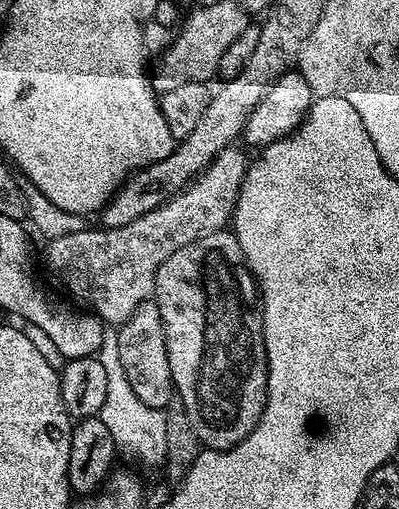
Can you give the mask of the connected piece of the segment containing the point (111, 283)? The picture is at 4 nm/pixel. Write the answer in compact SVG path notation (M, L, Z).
M236 145L228 146L180 194L147 212L147 216L123 224L123 228L86 228L48 239L45 262L65 285L68 297L106 324L126 322L143 303L150 301L157 289L159 268L171 252L179 252L179 248L187 248L187 244L204 234L230 225L241 185L251 165L250 159L245 159L246 151L237 149Z

